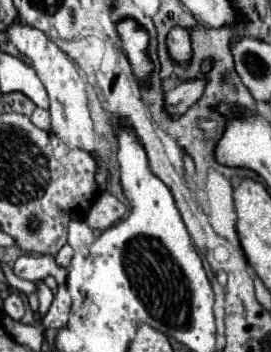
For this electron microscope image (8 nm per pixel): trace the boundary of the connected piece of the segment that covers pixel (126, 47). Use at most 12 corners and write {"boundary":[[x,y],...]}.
{"boundary":[[134,20],[118,24],[128,74],[142,84],[152,72],[148,32]]}

